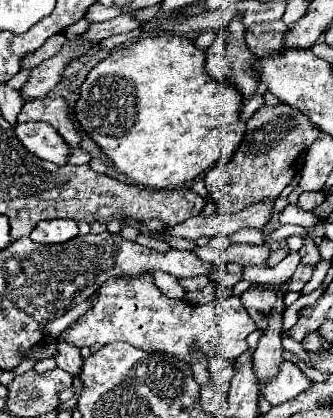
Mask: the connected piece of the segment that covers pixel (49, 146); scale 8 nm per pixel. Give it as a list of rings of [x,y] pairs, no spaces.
[[[18,123],[16,135],[20,143],[36,157],[52,161],[56,165],[68,163],[70,147],[64,143],[60,133],[54,127],[50,127],[50,123]]]

